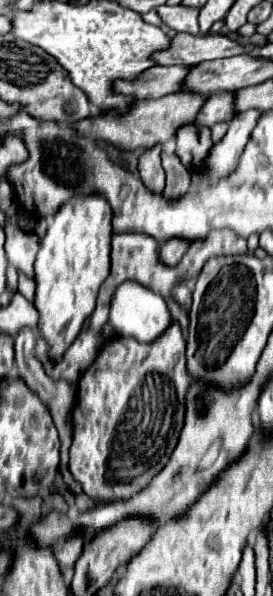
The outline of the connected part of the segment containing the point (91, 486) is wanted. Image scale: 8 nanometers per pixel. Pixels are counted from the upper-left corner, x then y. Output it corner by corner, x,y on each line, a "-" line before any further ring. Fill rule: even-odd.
171,321
155,341
139,343
135,339
107,341
79,381
77,403
73,407
73,445
69,469
83,491
99,501
129,499
143,491
165,467
185,421
185,395
191,387
191,377
185,369
185,339
181,325

